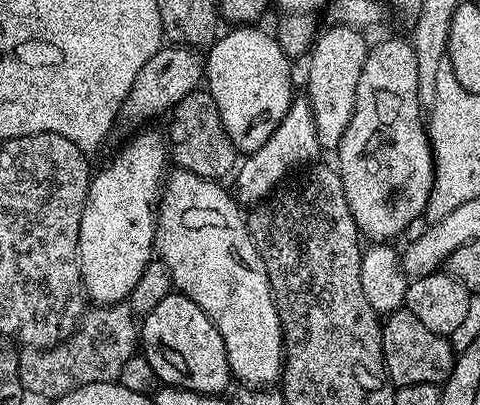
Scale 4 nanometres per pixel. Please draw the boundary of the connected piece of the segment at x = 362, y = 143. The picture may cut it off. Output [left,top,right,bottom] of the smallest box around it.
[337,37,435,243]

